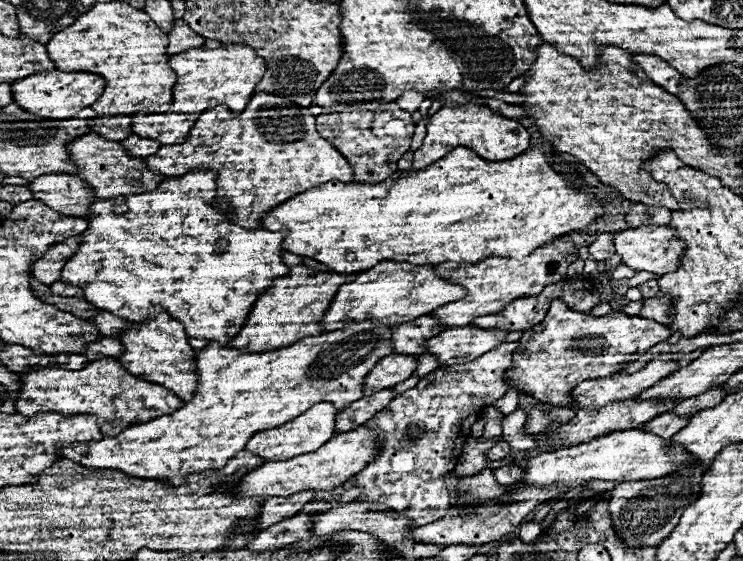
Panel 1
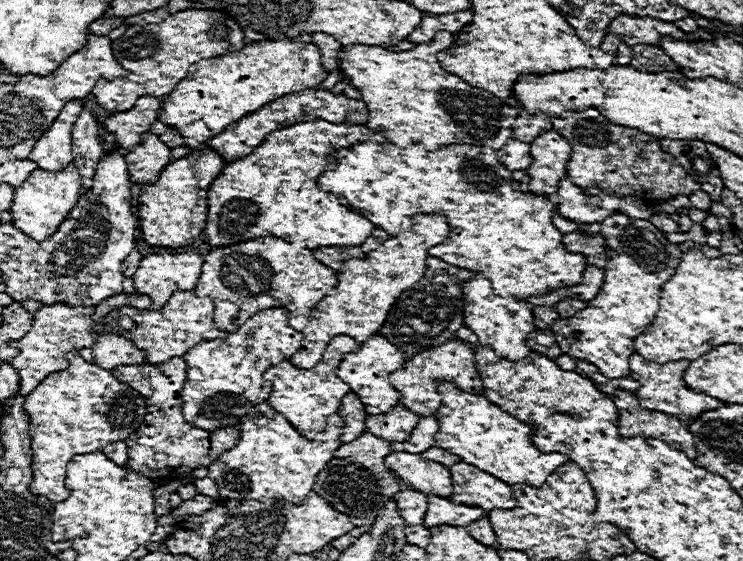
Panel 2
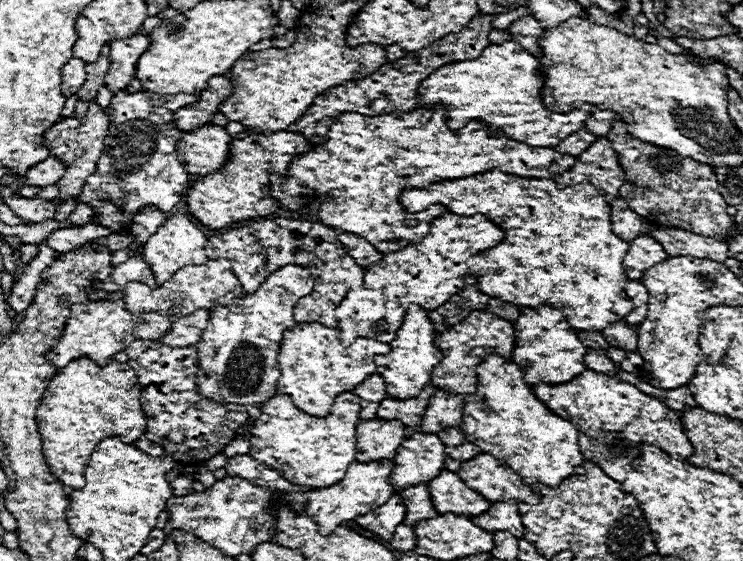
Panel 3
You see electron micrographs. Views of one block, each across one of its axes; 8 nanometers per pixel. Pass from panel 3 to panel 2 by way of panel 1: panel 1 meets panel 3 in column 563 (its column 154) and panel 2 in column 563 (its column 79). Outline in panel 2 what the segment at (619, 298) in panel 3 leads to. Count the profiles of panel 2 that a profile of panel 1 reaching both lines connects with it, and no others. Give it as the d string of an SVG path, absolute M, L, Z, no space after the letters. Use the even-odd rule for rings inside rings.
M358 142L350 148L344 148L336 154L336 158L330 162L328 170L318 178L318 188L324 190L324 192L330 192L330 194L336 194L340 198L342 204L350 206L350 208L356 208L356 210L362 210L366 214L366 218L376 224L376 228L384 230L386 234L390 236L396 236L400 232L400 224L406 216L414 216L414 214L440 214L440 216L446 216L446 222L450 226L450 234L448 234L448 240L444 240L442 244L436 244L434 248L430 248L430 256L434 258L440 258L452 266L462 266L466 270L472 270L472 272L484 272L484 276L492 282L492 288L496 290L496 294L512 294L514 298L528 298L528 296L536 296L536 294L546 294L548 290L556 290L560 286L574 286L576 282L580 282L582 278L582 272L586 268L586 258L582 254L570 254L564 250L562 246L562 234L552 226L552 214L556 210L556 204L546 200L544 196L528 196L524 192L518 190L518 184L514 188L514 180L512 180L512 172L508 172L500 160L498 160L498 154L496 150L488 148L488 146L472 146L472 144L450 144L450 146L442 146L438 150L426 150L422 144L412 144L412 146L406 146L406 148L400 148L392 142L384 142L384 144L378 144L378 142Z

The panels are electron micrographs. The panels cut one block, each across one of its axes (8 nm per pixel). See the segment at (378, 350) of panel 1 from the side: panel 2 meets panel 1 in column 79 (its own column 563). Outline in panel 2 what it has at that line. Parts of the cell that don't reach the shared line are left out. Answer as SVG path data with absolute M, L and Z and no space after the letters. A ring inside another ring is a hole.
M440 382L438 394L442 406L434 416L438 420L438 432L434 434L436 446L460 456L462 462L474 464L476 468L500 478L502 482L508 482L510 486L542 486L558 466L568 462L568 456L548 456L534 448L530 442L530 426L502 412L482 394L476 396L462 392L450 382Z

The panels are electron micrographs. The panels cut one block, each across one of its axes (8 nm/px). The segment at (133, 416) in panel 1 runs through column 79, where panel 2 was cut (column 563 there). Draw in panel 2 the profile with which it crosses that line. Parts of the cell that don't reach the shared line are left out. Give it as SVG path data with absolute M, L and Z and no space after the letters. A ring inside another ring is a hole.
M474 346L476 352L476 370L482 378L482 394L500 406L500 410L520 418L522 422L536 426L544 424L552 414L568 414L572 418L580 418L588 424L588 428L596 432L604 432L608 436L618 436L618 414L614 402L596 390L594 382L580 376L578 372L560 370L554 360L530 352L524 360L504 360L494 354L490 346Z

